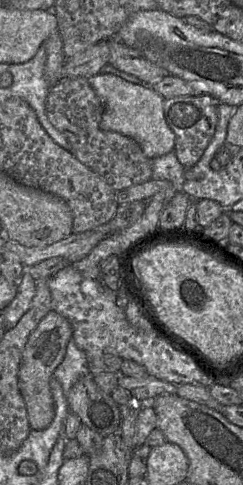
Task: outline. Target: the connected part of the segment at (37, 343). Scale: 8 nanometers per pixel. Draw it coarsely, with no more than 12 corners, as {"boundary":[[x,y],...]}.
{"boundary":[[50,310],[27,338],[18,387],[32,430],[54,419],[50,378],[70,322]]}

